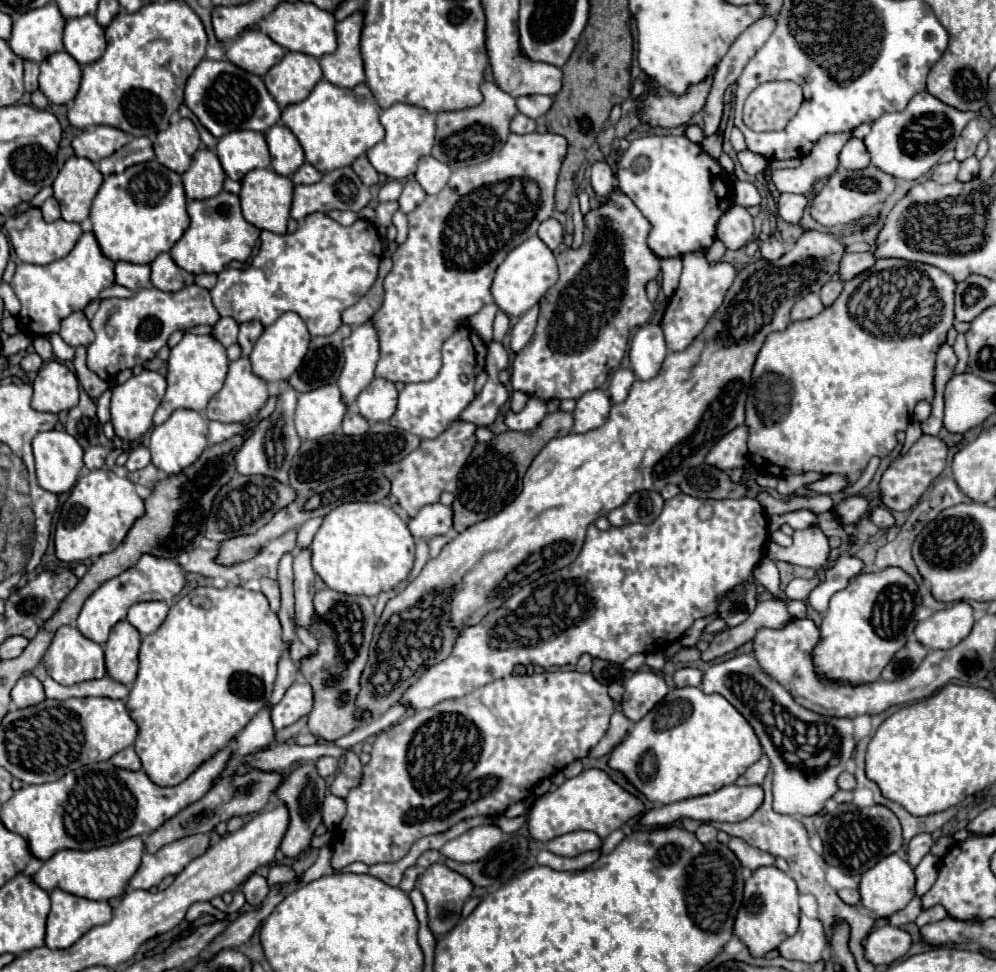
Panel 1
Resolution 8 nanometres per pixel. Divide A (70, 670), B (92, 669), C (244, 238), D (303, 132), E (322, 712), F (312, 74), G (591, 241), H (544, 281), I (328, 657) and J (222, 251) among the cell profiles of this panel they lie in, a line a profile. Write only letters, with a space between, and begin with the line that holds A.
A B
C J
D
E I
F
G
H

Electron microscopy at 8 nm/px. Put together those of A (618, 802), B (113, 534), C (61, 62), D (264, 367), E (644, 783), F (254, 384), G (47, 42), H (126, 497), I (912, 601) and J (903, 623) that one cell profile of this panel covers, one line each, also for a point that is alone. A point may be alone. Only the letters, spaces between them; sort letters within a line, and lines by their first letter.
A
B H
C
D
E
F
G
I J

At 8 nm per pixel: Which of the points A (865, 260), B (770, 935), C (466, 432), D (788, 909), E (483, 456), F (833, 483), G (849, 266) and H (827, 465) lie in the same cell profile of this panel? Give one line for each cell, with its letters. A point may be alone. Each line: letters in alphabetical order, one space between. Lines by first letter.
A G
B D
C
E
F
H

